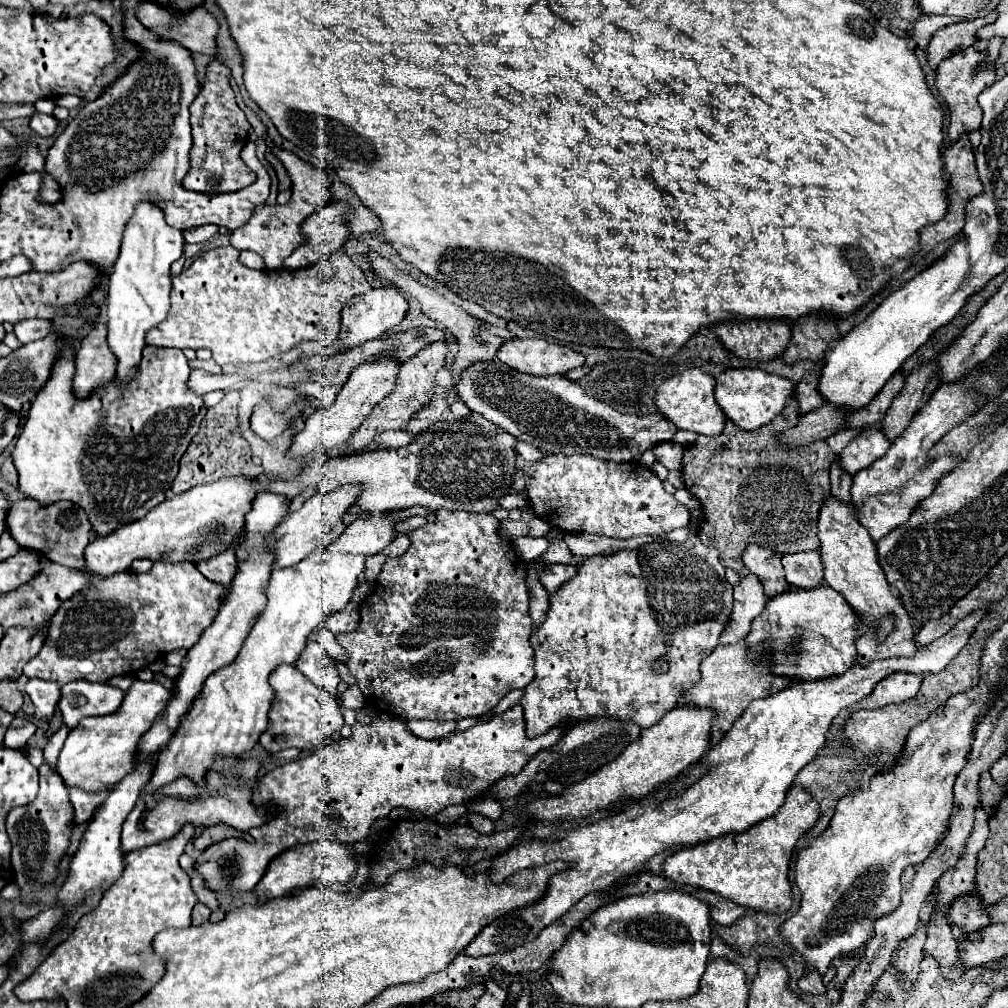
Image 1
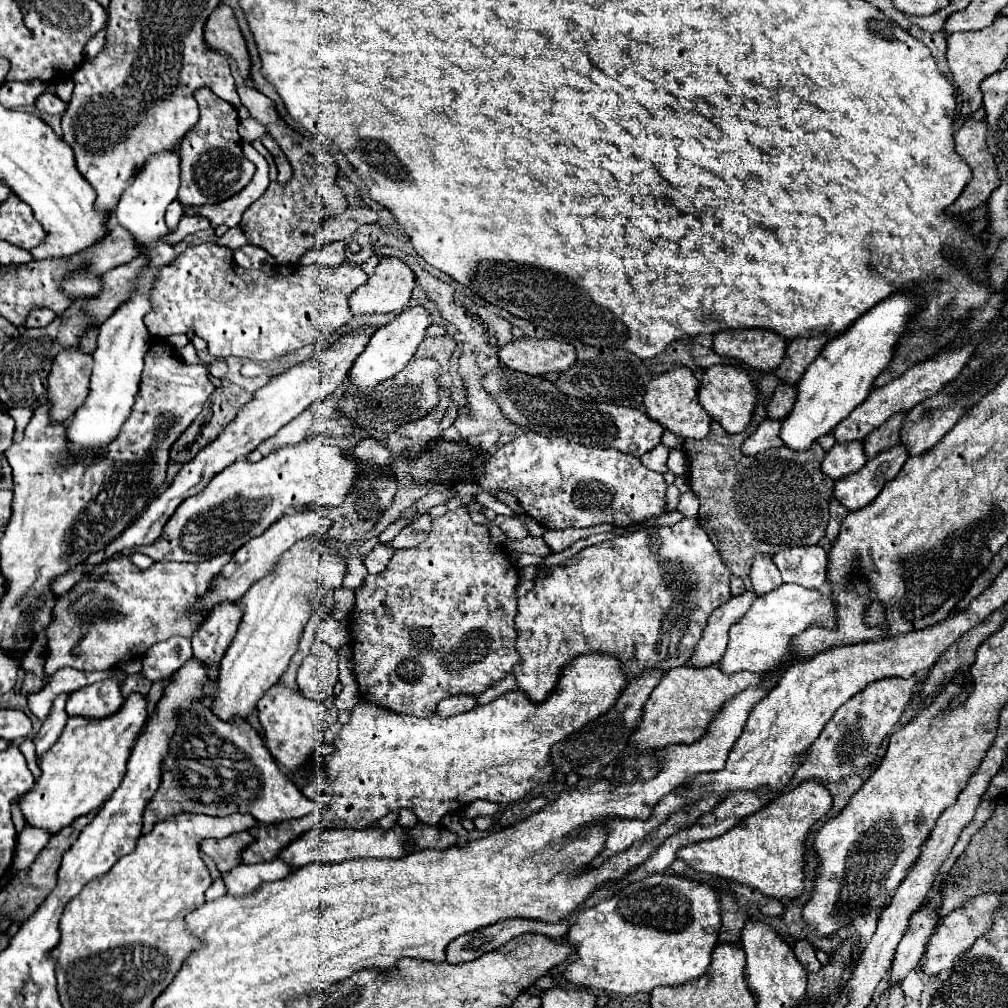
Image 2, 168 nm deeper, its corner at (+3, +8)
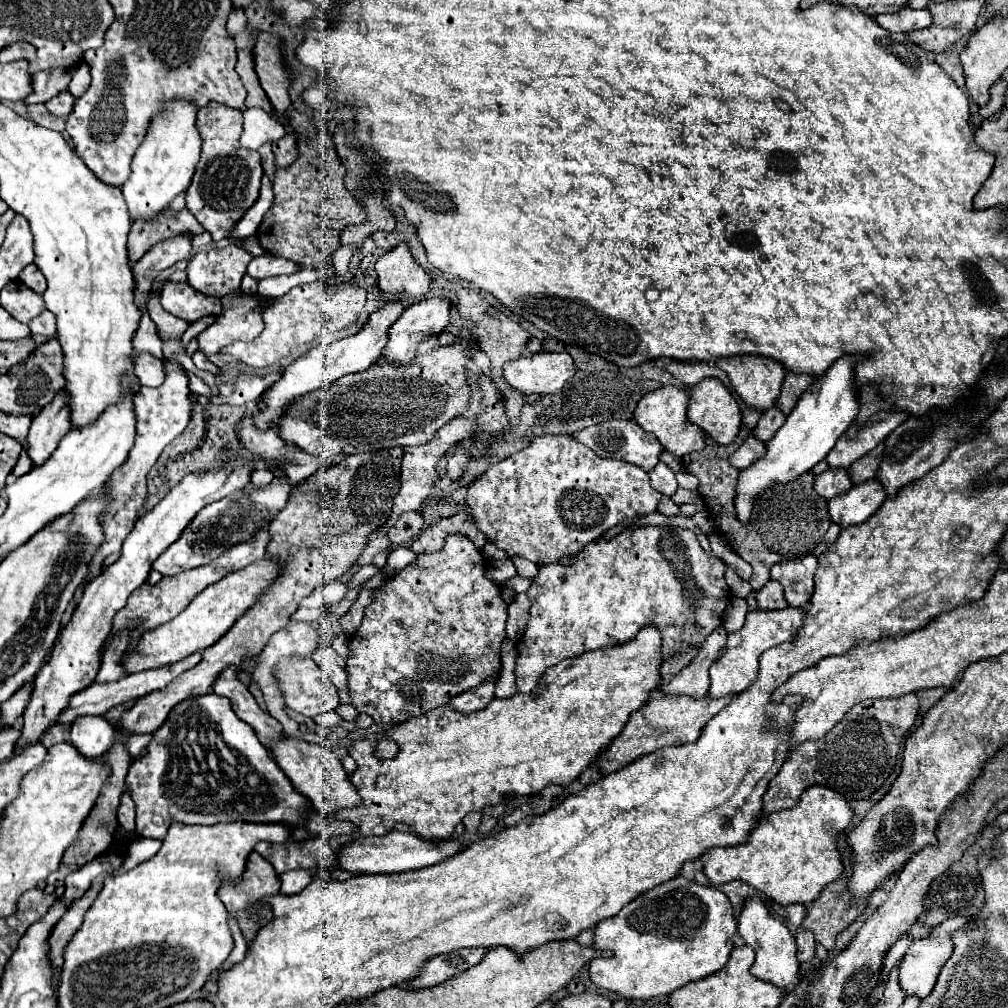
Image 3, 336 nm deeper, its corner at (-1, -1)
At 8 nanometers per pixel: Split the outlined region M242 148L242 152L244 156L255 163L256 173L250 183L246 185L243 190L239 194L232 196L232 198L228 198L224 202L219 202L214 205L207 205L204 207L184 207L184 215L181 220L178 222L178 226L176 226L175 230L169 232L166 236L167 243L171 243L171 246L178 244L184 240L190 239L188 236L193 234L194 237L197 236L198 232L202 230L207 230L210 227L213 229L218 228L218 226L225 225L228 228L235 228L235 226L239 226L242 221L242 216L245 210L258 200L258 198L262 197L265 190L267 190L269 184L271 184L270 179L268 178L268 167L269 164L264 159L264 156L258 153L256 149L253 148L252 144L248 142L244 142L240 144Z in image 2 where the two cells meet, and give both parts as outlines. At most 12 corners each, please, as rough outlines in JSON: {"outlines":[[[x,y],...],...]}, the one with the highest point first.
{"outlines":[[[240,144],[256,173],[239,194],[204,207],[184,207],[211,228],[239,226],[269,184],[269,164],[252,144]],[[184,213],[166,241],[171,246],[211,227],[208,218]]]}

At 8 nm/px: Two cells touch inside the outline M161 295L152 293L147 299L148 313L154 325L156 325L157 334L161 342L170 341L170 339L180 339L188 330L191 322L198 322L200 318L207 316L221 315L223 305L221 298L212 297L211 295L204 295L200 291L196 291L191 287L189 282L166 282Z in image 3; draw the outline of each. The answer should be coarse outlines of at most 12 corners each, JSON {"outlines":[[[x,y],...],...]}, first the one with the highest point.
{"outlines":[[[166,282],[165,311],[189,322],[222,314],[221,298]],[[158,291],[147,299],[161,342],[180,339],[191,322],[165,311]]]}

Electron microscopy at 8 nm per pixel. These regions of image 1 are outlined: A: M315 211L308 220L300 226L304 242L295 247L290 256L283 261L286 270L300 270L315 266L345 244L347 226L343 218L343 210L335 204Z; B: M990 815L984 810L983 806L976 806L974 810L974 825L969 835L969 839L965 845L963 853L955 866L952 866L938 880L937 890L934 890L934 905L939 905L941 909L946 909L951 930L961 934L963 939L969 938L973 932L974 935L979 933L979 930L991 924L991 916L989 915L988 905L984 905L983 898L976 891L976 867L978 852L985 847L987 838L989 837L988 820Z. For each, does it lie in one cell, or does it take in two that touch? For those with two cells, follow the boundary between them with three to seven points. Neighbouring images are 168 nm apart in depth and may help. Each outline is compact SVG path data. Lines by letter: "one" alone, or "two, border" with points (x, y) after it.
A: one
B: two, border (975, 889), (972, 889), (963, 896), (956, 897), (949, 904), (947, 910)

